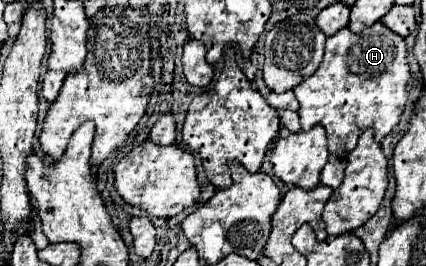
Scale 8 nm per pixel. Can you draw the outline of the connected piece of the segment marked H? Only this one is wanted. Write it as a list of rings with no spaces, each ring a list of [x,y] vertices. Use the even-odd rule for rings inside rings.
[[[375,22],[371,28],[365,28],[361,34],[353,34],[349,28],[341,28],[337,34],[327,38],[325,44],[325,58],[321,66],[315,70],[313,76],[303,80],[299,88],[293,88],[297,100],[299,100],[299,116],[301,116],[301,128],[311,130],[315,124],[321,124],[327,130],[327,146],[329,152],[345,158],[355,146],[359,134],[363,134],[365,128],[375,130],[375,140],[381,142],[399,122],[405,102],[407,102],[407,82],[409,82],[409,64],[405,56],[405,40],[391,32],[385,24]]]

